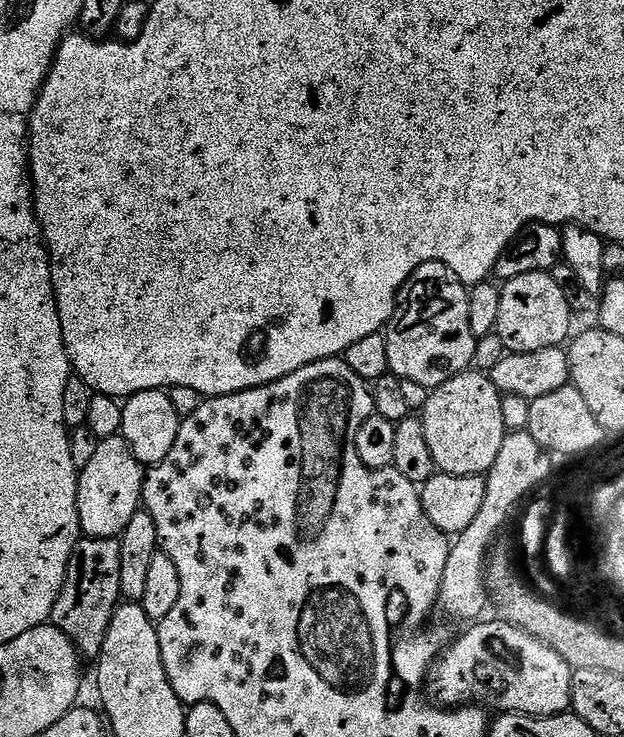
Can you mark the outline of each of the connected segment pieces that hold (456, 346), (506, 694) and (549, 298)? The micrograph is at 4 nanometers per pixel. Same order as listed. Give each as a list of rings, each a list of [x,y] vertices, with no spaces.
[[[426,262],[418,266],[396,297],[396,312],[388,321],[383,337],[391,375],[418,382],[418,386],[440,388],[450,378],[469,371],[474,364],[478,338],[470,330],[469,289],[442,262]]]
[[[494,618],[494,620],[487,622],[476,622],[471,625],[469,632],[464,632],[452,645],[443,649],[442,655],[437,659],[434,667],[430,672],[430,696],[432,688],[431,699],[435,701],[439,707],[442,708],[458,708],[461,706],[468,706],[475,702],[477,705],[483,706],[485,709],[493,710],[500,714],[519,714],[521,716],[559,716],[567,713],[572,707],[572,674],[573,669],[563,660],[562,655],[556,653],[548,645],[544,645],[538,638],[532,637],[530,634],[523,632],[522,629],[516,628],[514,625],[508,624],[501,618]]]
[[[535,272],[518,274],[518,278],[503,281],[494,332],[500,336],[509,353],[558,348],[573,335],[572,308],[568,305],[563,286],[554,277],[552,272]]]

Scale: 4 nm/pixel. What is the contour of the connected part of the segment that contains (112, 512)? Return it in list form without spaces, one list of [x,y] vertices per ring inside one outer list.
[[[111,436],[100,441],[94,458],[90,458],[85,468],[79,469],[80,481],[78,482],[78,522],[81,533],[88,538],[116,538],[126,530],[130,518],[134,518],[136,512],[141,511],[142,497],[144,494],[145,469],[134,458],[130,446],[123,436]]]

